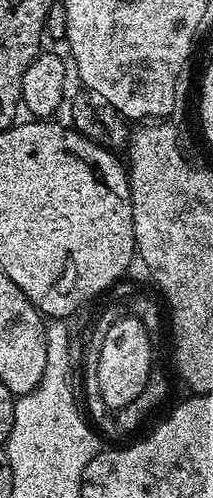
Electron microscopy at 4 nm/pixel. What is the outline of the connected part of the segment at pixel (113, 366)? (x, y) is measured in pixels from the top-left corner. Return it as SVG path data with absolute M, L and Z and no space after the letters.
M131 313L125 319L116 319L101 334L101 352L98 353L98 386L102 399L111 409L119 409L130 405L142 389L146 389L146 381L154 369L152 363L153 336L143 327L142 321Z

